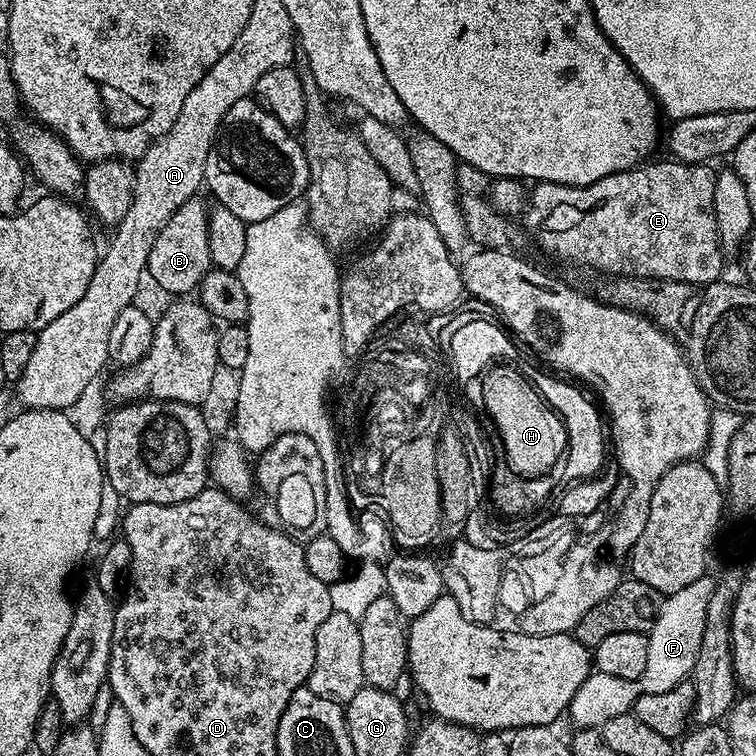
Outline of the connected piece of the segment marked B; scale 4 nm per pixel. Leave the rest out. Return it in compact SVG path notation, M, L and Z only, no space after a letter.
M200 198L182 202L178 210L162 226L158 238L154 238L154 246L150 246L147 275L164 292L173 292L176 298L183 297L191 290L199 289L202 278L212 271L214 265L210 256L210 238L208 237L209 209L204 208Z

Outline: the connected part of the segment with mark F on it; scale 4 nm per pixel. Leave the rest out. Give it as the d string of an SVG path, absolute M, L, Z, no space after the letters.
M706 574L698 578L698 582L690 582L690 586L667 597L660 608L661 616L656 616L651 621L650 631L647 633L646 670L642 670L642 678L627 680L595 670L589 672L586 682L578 686L578 694L574 694L570 702L567 719L572 719L577 729L600 729L606 722L610 722L610 718L618 718L631 712L634 702L638 702L642 694L663 694L664 691L674 690L674 686L689 679L694 670L694 661L698 658L698 646L702 646L706 608L710 603L710 594L714 594L715 585L715 579Z

